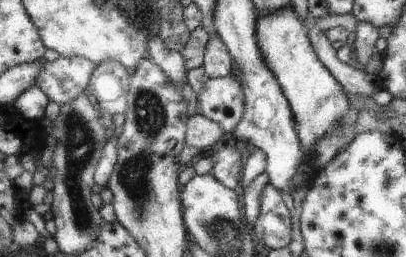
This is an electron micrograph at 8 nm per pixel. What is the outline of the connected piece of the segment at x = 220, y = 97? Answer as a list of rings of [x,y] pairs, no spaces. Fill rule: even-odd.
[[[230,76],[210,78],[206,89],[197,95],[202,114],[221,124],[228,134],[236,129],[246,113],[246,93],[242,83]]]

